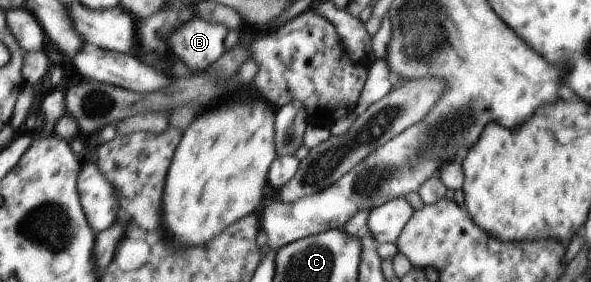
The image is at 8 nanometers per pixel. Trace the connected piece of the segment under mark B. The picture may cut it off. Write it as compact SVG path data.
M195 17L183 23L169 39L169 47L177 53L189 69L202 72L210 68L225 52L223 41L229 29L219 23L211 23Z

